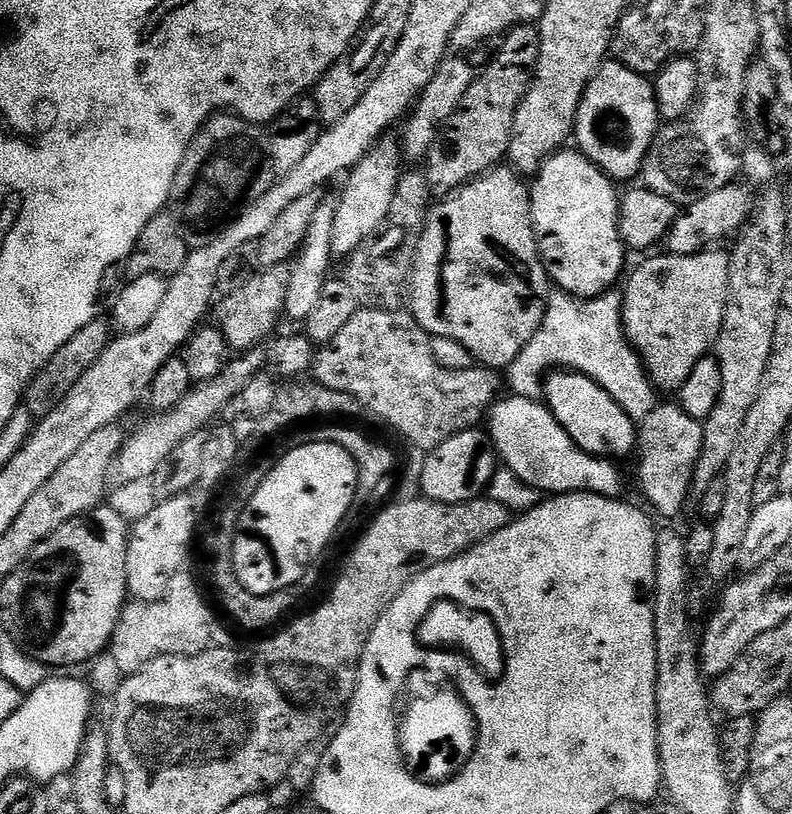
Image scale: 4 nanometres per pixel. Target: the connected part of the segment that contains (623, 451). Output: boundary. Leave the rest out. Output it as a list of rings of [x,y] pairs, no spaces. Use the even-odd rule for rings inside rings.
[[[556,370],[544,384],[546,407],[556,420],[571,436],[574,443],[593,453],[611,454],[613,457],[624,456],[638,444],[638,428],[632,417],[627,416],[589,376],[582,376],[571,370]],[[608,452],[613,452],[608,453]],[[616,455],[616,456],[615,456]]]

